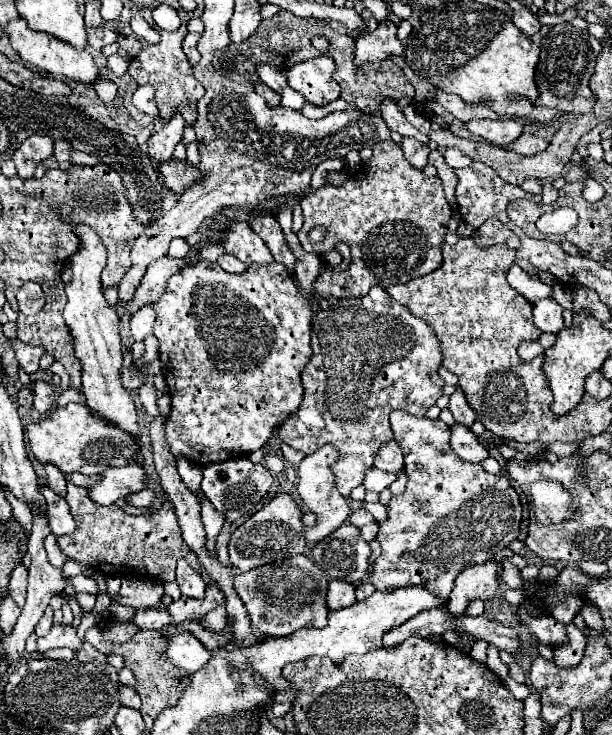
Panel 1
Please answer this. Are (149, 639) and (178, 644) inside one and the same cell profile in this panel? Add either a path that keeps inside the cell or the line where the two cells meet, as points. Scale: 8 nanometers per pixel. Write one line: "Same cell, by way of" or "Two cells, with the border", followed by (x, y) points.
Two cells, with the border (167, 637), (167, 644), (162, 653), (163, 659), (173, 664), (173, 667), (181, 668), (181, 671), (186, 671), (192, 675)

